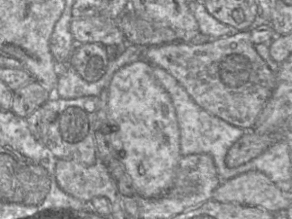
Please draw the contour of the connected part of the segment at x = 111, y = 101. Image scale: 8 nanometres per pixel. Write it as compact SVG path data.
M140 59L119 68L114 72L107 90L99 96L104 98L105 124L112 127L110 132L105 133L105 141L117 152L136 192L145 198L160 196L171 187L182 155L175 108L168 92L154 77L153 65Z

